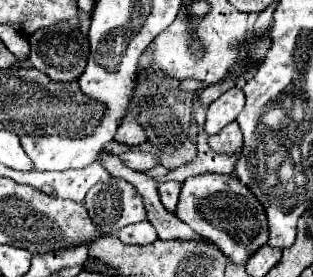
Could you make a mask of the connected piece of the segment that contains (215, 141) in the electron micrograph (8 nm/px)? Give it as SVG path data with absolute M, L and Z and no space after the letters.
M230 122L228 126L224 126L218 134L208 138L208 144L216 150L216 152L224 152L224 154L238 154L242 150L242 132L240 126L236 122Z

